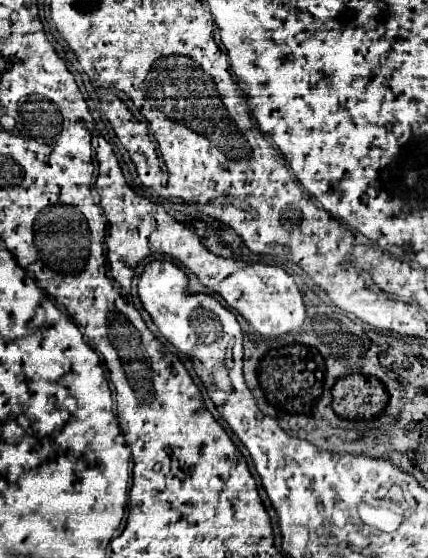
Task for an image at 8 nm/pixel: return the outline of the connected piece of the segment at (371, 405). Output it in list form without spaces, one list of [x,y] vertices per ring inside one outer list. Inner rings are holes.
[[[347,375],[337,379],[331,389],[333,411],[343,419],[373,419],[387,405],[387,391],[377,377]]]

